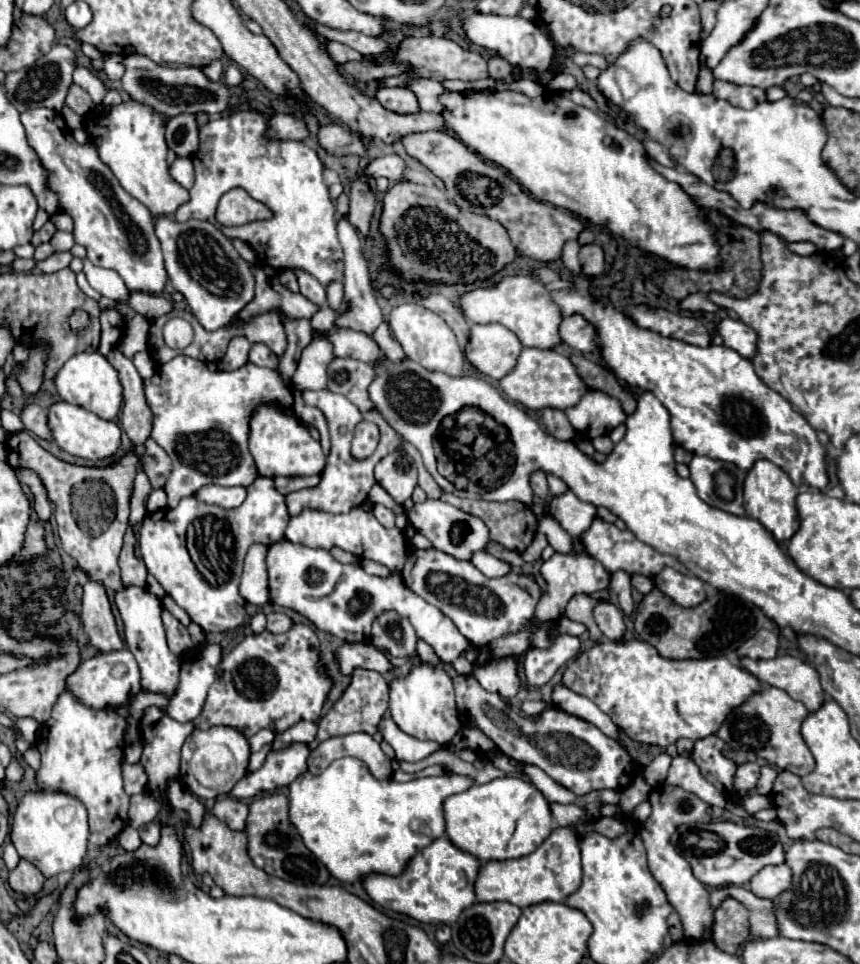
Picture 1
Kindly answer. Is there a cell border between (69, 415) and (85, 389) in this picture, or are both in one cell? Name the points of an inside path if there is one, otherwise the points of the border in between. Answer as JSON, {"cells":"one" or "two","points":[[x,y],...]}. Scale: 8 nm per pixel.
{"cells":"two","points":[[61,401],[91,410],[104,420],[118,420]]}

